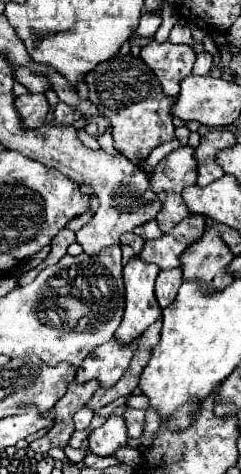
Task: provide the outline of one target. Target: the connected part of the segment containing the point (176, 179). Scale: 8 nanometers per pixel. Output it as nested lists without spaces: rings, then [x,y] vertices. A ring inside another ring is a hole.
[[[181,147],[169,153],[151,173],[151,189],[161,199],[163,207],[157,213],[155,221],[163,233],[173,229],[181,219],[189,217],[189,209],[181,199],[181,191],[189,185],[195,185],[195,149]]]

